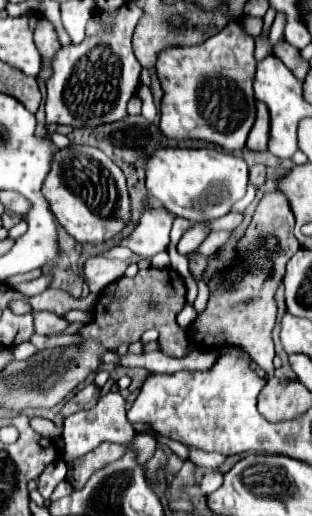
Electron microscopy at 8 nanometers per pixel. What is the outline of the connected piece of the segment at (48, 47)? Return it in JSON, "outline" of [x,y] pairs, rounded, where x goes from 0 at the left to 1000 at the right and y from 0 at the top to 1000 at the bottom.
{"outline":[[[131,33],[131,41],[119,45],[119,56],[112,56],[112,87],[119,87],[119,95],[131,103],[131,114],[138,114],[138,130],[131,130],[125,149],[138,157],[151,157],[157,153],[157,141],[163,141],[157,118],[183,103],[183,95],[196,91],[196,83],[189,83],[189,72],[183,72],[170,48],[144,33]]]}

